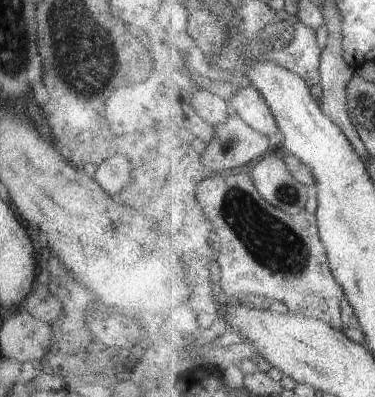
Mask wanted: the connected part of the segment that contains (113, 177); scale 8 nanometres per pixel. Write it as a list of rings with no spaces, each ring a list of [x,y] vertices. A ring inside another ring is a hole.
[[[114,155],[111,158],[103,160],[97,165],[95,174],[95,182],[103,188],[107,194],[115,194],[121,188],[125,188],[127,184],[131,184],[131,164],[123,155]]]

